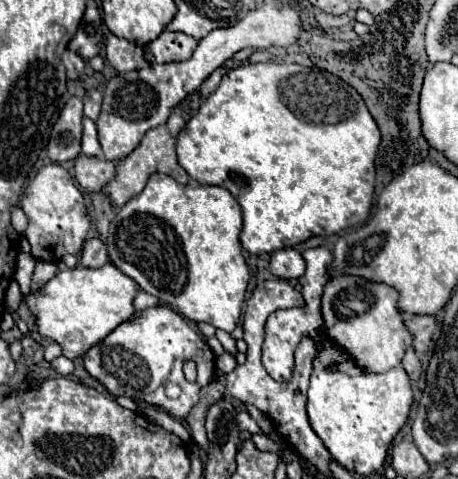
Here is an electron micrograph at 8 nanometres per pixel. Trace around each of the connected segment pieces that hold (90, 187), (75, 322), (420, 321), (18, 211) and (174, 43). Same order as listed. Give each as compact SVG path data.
M77 157L75 179L89 193L101 193L101 189L115 177L115 163L97 157Z
M113 263L99 269L77 265L75 269L59 271L39 293L27 295L27 305L37 315L39 333L57 341L65 357L75 359L103 341L121 323L135 317L137 311L133 307L133 299L137 293L139 285L121 273Z
M409 315L407 321L405 321L405 325L413 333L413 349L419 355L423 355L429 349L433 331L437 327L435 315Z
M15 207L15 209L11 211L11 225L13 225L13 229L15 229L19 235L23 235L23 231L27 229L27 215L23 213L21 207Z
M163 29L163 33L147 45L147 59L153 63L177 63L187 61L195 47L197 39L185 33L173 33L169 29Z

